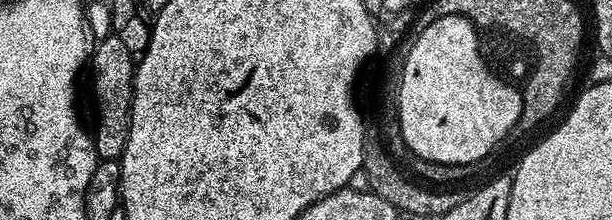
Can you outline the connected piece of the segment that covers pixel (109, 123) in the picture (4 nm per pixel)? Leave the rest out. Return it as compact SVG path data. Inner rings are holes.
M115 34L96 41L91 52L91 72L93 68L93 100L97 103L97 128L92 129L98 160L120 160L127 146L131 106L133 105L133 73L135 54L127 50Z

